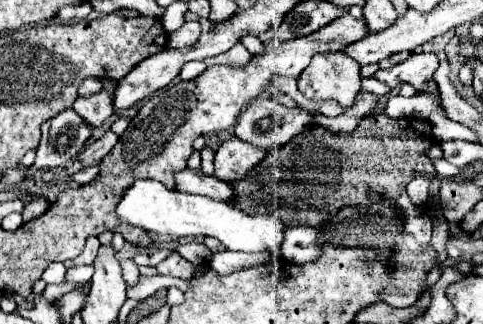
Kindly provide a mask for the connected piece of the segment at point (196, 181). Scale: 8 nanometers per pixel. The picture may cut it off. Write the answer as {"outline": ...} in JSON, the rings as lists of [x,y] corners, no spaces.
{"outline":[[[182,168],[176,172],[176,188],[182,192],[192,192],[192,194],[202,194],[214,200],[224,200],[228,202],[232,198],[232,188],[218,180],[212,174],[204,174],[202,170],[192,170],[192,168]]]}

